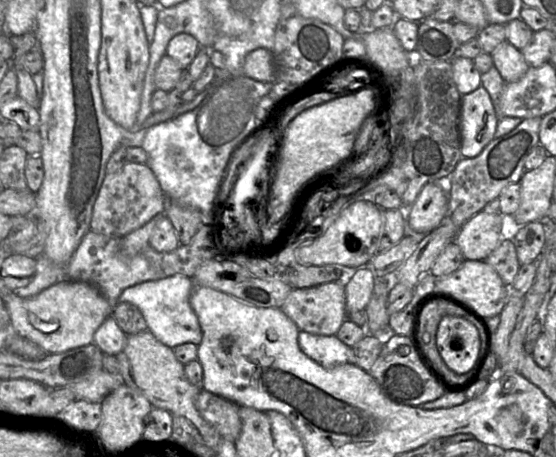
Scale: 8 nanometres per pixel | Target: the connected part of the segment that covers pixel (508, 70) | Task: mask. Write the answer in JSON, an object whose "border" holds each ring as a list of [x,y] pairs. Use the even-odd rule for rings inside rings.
{"border":[[[508,41],[500,43],[491,52],[491,56],[494,66],[506,83],[518,81],[530,68],[521,50],[517,49]]]}

